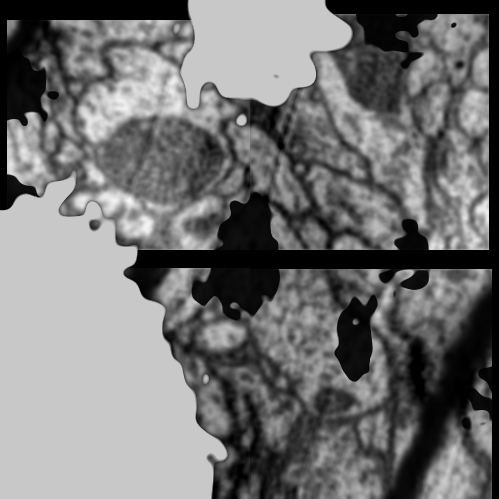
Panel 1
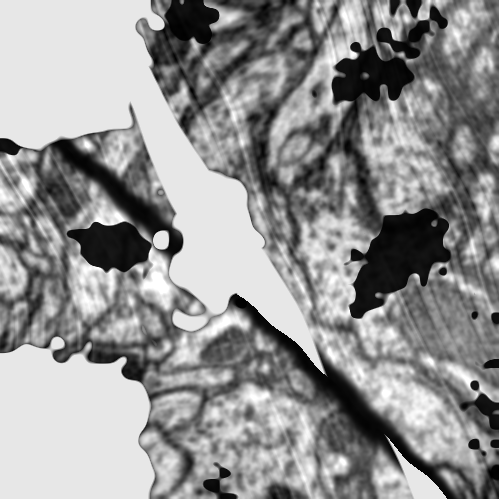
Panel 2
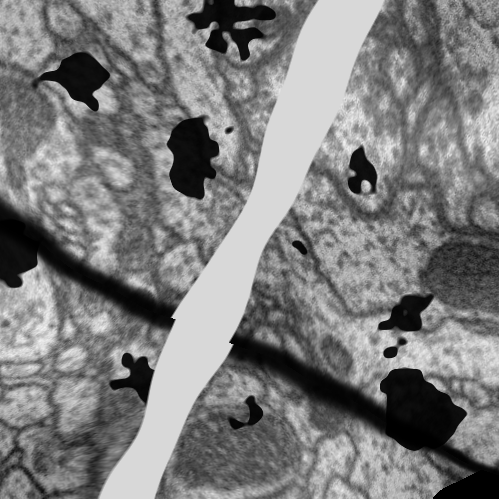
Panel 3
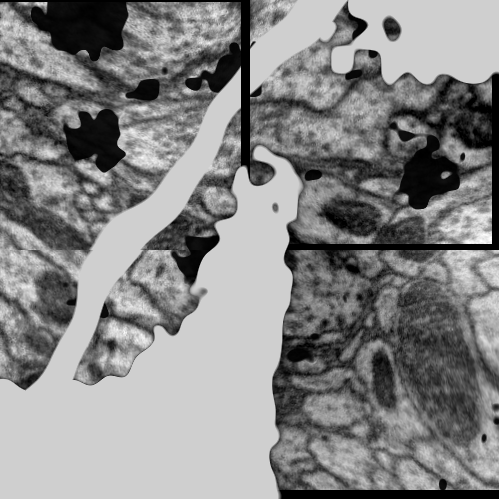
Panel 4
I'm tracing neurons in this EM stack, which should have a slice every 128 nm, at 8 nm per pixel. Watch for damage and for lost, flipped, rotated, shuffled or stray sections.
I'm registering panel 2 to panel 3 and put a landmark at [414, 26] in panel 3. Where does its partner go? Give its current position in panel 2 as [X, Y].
[478, 101]

